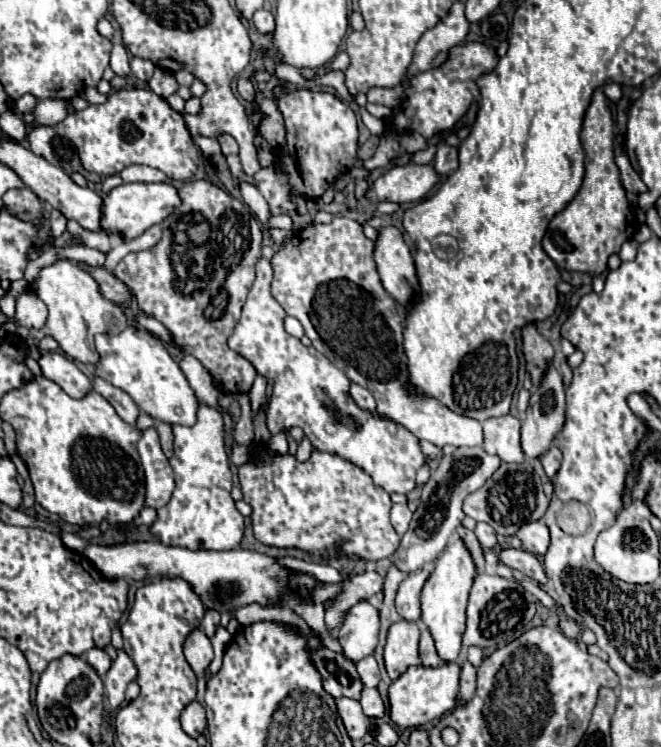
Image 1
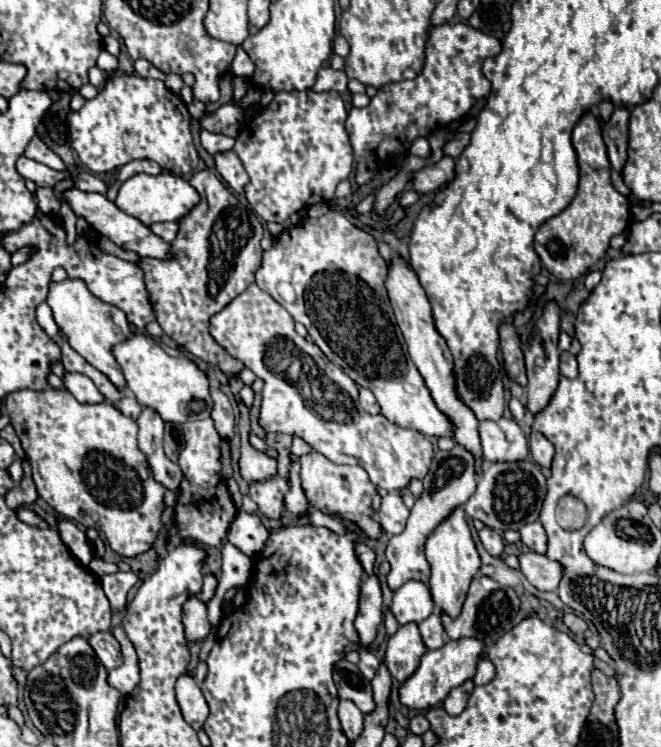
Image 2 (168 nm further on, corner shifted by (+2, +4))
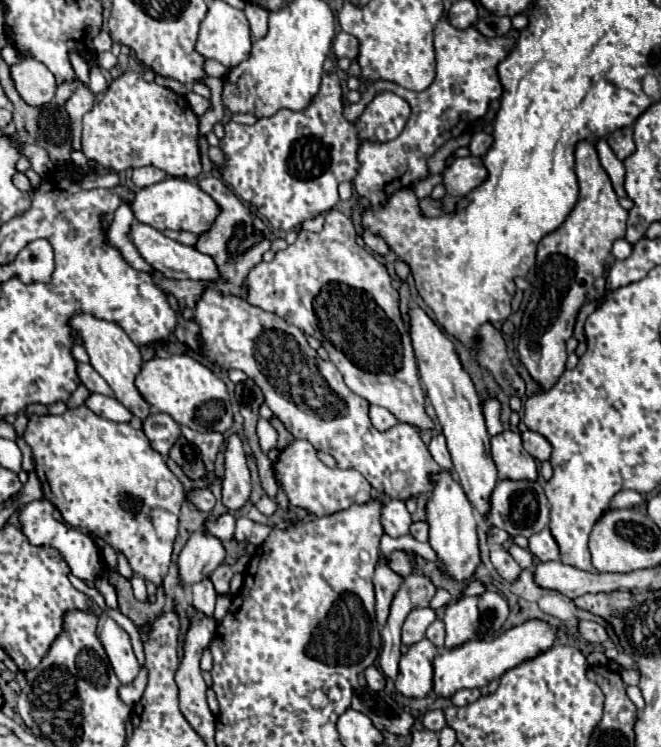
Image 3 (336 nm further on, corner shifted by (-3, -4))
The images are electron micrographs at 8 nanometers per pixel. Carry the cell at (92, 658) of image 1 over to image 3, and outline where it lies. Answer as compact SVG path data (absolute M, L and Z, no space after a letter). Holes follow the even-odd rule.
M103 618L97 634L121 684L131 684L139 672L139 664L133 654L129 634L111 618Z

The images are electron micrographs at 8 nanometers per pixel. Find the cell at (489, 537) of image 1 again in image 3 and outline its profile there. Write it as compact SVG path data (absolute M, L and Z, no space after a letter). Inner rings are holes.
M495 546L491 550L491 562L493 562L495 570L499 572L499 576L505 578L507 582L515 582L519 578L519 574L523 572L521 566L513 560L513 556L501 546Z

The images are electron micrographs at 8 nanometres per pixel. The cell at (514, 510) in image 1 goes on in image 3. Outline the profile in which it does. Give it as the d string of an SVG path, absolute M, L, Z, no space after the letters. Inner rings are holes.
M503 480L495 486L491 494L491 512L487 516L487 524L507 530L511 536L523 534L533 536L541 532L549 524L549 502L543 492L543 486L539 482L529 480Z

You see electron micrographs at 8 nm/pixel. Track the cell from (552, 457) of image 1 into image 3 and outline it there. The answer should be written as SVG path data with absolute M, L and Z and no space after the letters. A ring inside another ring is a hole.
M525 430L521 432L521 438L523 438L523 448L539 462L545 462L551 458L551 444L537 432L533 430Z

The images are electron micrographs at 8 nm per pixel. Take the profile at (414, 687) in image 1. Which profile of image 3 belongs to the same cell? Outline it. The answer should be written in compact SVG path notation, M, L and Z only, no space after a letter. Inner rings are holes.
M527 620L519 626L513 626L499 634L493 640L469 640L463 646L453 650L443 650L433 666L435 666L435 688L437 696L453 696L461 688L481 688L491 680L501 678L509 668L523 664L525 660L533 660L541 652L547 652L557 638L557 630L545 620Z

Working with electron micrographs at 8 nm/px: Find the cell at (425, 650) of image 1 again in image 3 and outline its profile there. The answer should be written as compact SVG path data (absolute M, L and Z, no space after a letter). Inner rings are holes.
M435 620L429 628L427 628L427 638L439 648L443 650L443 638L445 638L445 624L441 620Z

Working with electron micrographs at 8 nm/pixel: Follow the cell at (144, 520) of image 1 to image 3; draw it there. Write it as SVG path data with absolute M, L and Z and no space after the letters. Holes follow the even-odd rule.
M209 488L195 490L187 498L204 512L211 512L216 504L216 498Z

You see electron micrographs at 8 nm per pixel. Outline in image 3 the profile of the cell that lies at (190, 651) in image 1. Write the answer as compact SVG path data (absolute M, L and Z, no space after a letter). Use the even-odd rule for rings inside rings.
M209 578L193 584L193 608L201 610L207 616L213 616L217 592L213 588L213 582Z

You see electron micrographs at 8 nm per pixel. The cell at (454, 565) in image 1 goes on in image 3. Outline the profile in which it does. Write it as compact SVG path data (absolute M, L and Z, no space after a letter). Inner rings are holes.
M437 472L429 476L429 480L433 484L431 498L427 500L425 506L427 524L429 524L429 544L437 552L439 564L445 566L447 576L455 580L467 580L481 564L473 506L469 504L463 488L459 486L459 482L453 478L451 472Z

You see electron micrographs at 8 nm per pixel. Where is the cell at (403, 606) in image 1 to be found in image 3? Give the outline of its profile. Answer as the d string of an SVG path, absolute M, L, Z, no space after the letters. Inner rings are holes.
M417 608L413 610L405 624L403 624L403 644L405 646L413 646L419 640L425 638L425 630L429 628L429 624L435 620L435 612L431 608Z

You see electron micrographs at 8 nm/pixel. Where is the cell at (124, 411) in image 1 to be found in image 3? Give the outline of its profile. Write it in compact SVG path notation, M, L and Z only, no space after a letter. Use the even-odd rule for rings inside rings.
M79 364L79 366L77 366L77 372L79 372L81 382L83 382L91 392L99 392L99 394L105 394L105 396L113 396L113 390L109 388L109 384L93 370L91 364Z

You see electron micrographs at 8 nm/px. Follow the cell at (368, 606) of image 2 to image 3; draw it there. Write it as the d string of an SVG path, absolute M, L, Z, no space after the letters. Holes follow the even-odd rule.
M383 560L377 562L373 584L375 584L375 594L377 594L375 610L377 610L377 622L379 622L379 624L385 624L385 620L387 620L387 616L389 616L391 600L393 600L397 588L401 586L401 580L403 580L403 576L399 576L397 572L393 572L393 570L387 566L387 562L383 562Z

